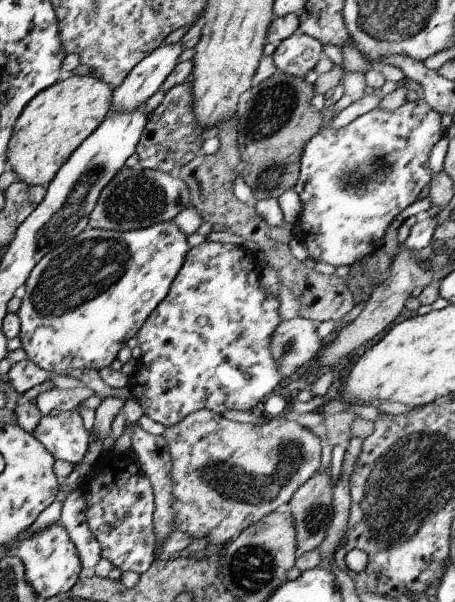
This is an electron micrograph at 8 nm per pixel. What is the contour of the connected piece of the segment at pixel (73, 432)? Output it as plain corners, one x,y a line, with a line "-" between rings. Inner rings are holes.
76,410
43,416
32,434
45,445
54,458
79,465
89,447
89,434

